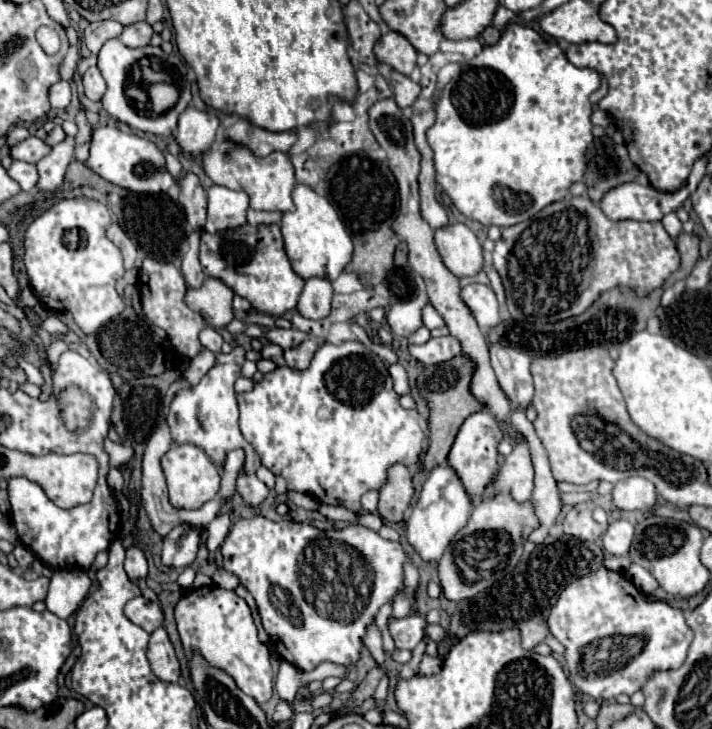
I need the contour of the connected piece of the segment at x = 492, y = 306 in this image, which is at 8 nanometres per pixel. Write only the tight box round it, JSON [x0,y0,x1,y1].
[462,284,500,330]

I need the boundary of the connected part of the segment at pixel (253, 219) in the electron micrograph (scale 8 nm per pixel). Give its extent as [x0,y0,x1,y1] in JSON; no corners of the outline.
[248,210,282,226]

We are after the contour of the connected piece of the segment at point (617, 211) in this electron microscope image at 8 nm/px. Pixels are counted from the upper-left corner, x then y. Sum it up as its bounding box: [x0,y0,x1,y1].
[600,182,688,222]

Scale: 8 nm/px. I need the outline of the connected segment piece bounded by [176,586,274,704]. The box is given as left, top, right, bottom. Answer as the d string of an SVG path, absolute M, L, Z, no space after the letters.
M204 586L186 592L176 604L176 624L186 654L200 654L210 666L224 670L234 678L238 688L252 696L258 704L272 698L274 680L270 650L258 640L258 628L252 612L234 590Z

